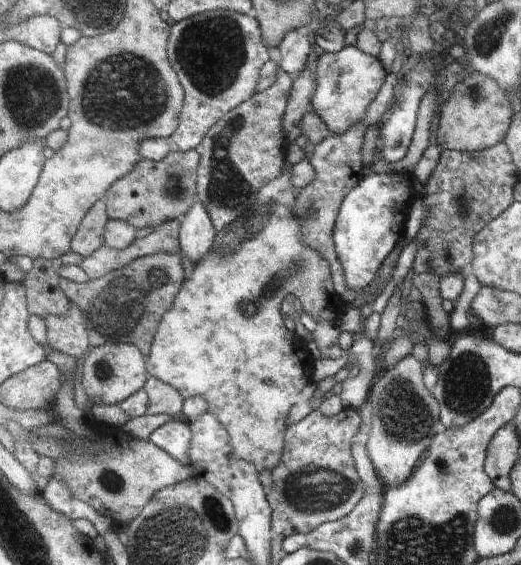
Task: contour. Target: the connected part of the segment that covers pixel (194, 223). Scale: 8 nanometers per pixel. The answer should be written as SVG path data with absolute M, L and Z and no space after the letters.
M197 198L195 205L185 214L179 223L179 243L184 252L195 264L199 260L209 259L214 244L216 230L204 205Z

